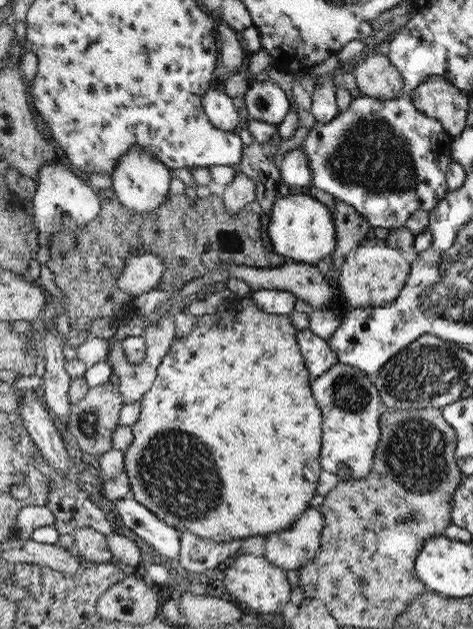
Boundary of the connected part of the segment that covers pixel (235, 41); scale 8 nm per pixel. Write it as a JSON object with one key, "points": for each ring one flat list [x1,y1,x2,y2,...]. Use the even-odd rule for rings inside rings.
{"points":[[218,17,216,22,215,28,219,31,219,40,222,42,220,66,225,77,241,70,244,54,236,31]]}

